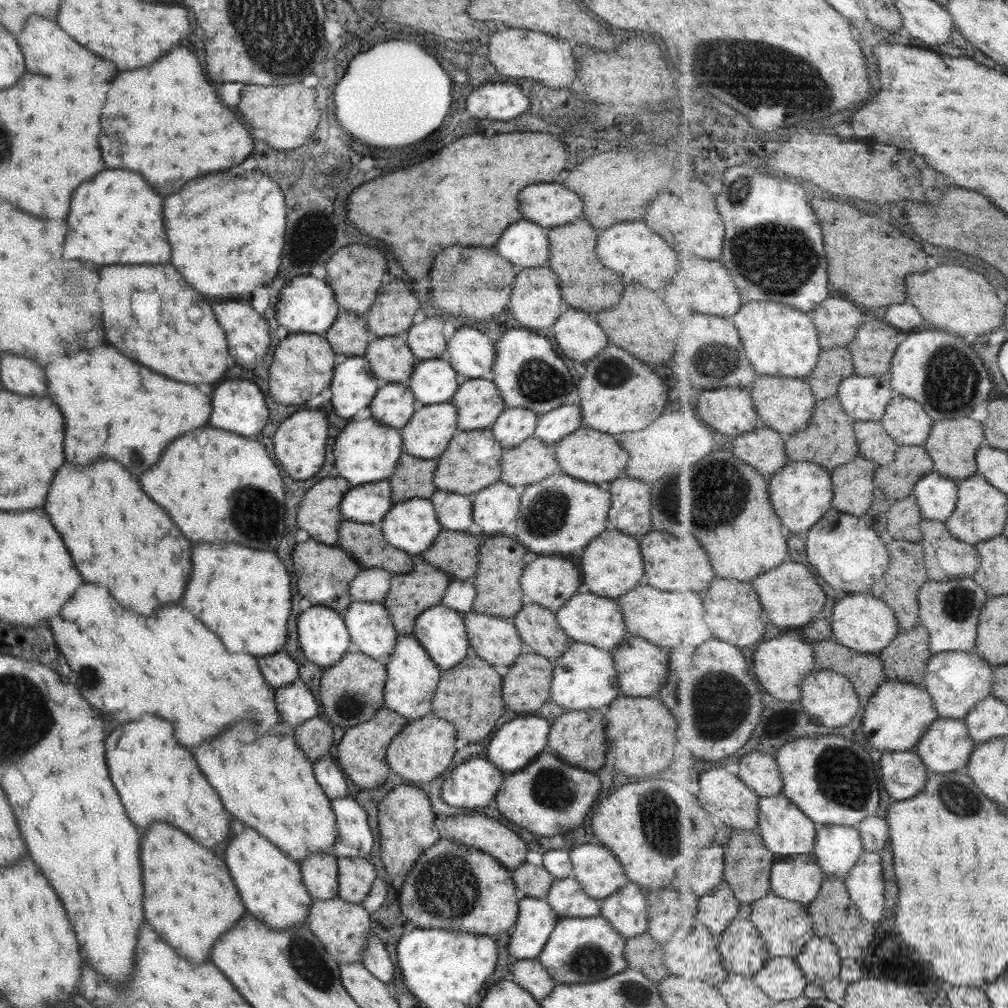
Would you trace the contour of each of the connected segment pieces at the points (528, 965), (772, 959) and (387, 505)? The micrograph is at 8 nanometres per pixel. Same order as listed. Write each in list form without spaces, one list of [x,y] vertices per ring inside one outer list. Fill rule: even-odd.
[[[537,958],[513,962],[511,966],[512,981],[535,1000],[545,998],[551,992],[553,981],[547,971],[539,964]]]
[[[770,956],[753,979],[776,1002],[800,998],[808,983],[796,957]]]
[[[377,481],[353,486],[339,503],[339,520],[369,524],[381,521],[386,510],[391,508],[390,484]]]

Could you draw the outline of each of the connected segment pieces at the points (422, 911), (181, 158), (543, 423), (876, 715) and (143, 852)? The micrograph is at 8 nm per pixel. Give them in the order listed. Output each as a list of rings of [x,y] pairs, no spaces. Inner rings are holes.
[[[440,838],[439,842],[417,857],[412,869],[404,875],[403,888],[398,892],[398,898],[401,914],[406,917],[407,922],[413,922],[413,928],[459,930],[493,938],[513,926],[518,916],[519,897],[510,872],[499,862],[495,862],[491,856],[455,844],[449,838],[447,840]]]
[[[171,48],[149,66],[119,72],[111,82],[107,102],[101,108],[99,148],[105,168],[137,172],[159,196],[173,194],[179,186],[199,174],[237,166],[251,152],[251,146],[249,132],[239,124],[231,110],[219,104],[215,88],[205,80],[197,58],[187,48]]]
[[[559,405],[538,416],[533,437],[543,444],[552,446],[569,432],[573,432],[580,422],[580,408],[575,405]]]
[[[887,680],[873,693],[863,714],[862,730],[879,750],[915,750],[922,736],[940,716],[931,693],[915,683]]]
[[[151,822],[143,832],[139,828],[137,831],[141,836],[139,860],[144,920],[187,962],[207,960],[207,950],[215,938],[246,913],[226,864],[215,857],[213,850],[199,846],[167,823]]]

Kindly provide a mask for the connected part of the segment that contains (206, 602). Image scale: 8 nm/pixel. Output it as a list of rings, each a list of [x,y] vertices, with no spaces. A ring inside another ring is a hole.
[[[201,542],[201,544],[193,544],[193,550],[191,550],[191,576],[189,576],[189,582],[183,590],[183,596],[181,596],[181,606],[185,610],[189,610],[195,618],[199,618],[213,634],[219,636],[221,644],[225,646],[227,652],[247,652],[251,656],[267,656],[267,654],[273,654],[281,648],[283,640],[285,640],[285,620],[289,616],[289,608],[291,608],[291,586],[289,586],[289,574],[285,570],[285,566],[277,560],[277,556],[273,552],[261,552],[261,550],[251,550],[251,548],[243,548],[239,544],[233,544],[233,542],[227,542],[225,546],[223,544],[217,544],[217,542]]]

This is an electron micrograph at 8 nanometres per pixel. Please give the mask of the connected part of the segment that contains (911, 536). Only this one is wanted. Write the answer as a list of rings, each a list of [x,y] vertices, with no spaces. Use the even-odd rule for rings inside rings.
[[[914,496],[896,501],[888,512],[888,531],[894,539],[919,543],[923,538],[920,527],[924,519]]]

